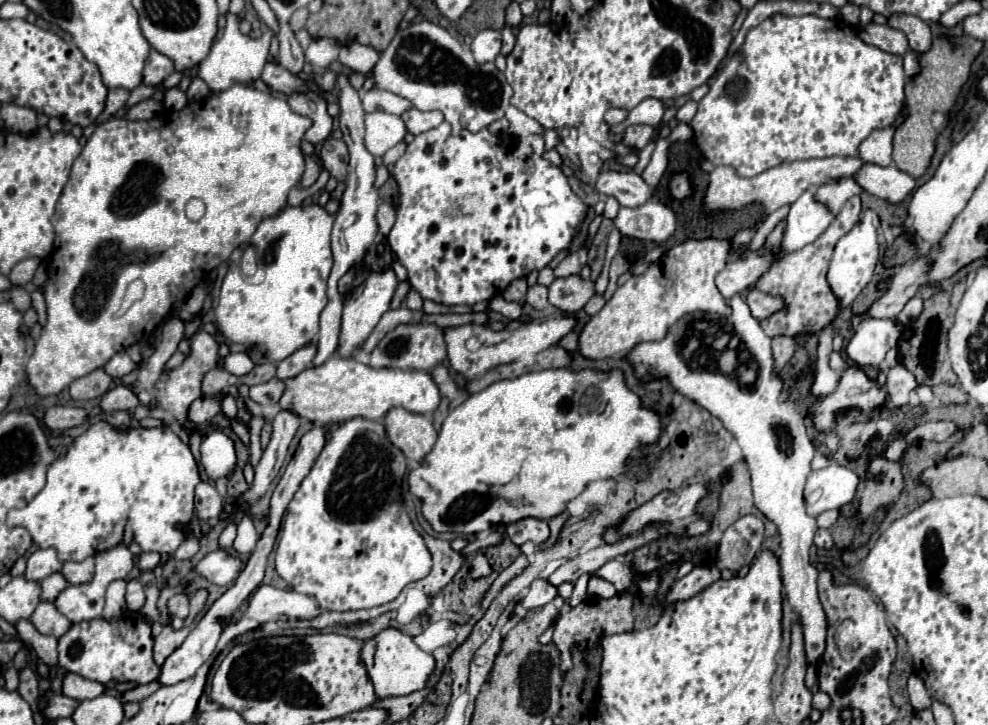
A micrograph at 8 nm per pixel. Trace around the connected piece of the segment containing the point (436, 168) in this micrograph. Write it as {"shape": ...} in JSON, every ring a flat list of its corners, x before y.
{"shape":[[442,122,438,128,432,128,428,132,422,132,418,136,414,136,414,140,406,146,406,152,400,156,400,160,394,164,392,170,392,178,398,184,398,204,396,204,396,224,392,226,390,234,388,234,388,244,390,250,396,254,398,262,408,270,408,282,410,286,424,298,424,300,432,300,444,306,456,306,456,304,476,304,476,302,484,302,490,300,498,294,502,294,506,290,506,286,516,280,516,278,524,278,528,276,532,270,542,270,544,266,548,266,548,262,564,248,570,246,572,238,578,232,578,226,586,214,586,204,572,192,564,172,556,166,552,166,548,160,544,158,526,158,526,160,518,160,512,154,512,142,506,138,500,138,492,132,488,132,488,128,482,128,480,132,470,132,470,130,460,130,456,136,450,134,450,124]]}

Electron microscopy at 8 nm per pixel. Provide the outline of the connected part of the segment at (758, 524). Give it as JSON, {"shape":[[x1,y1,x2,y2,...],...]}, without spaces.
{"shape":[[744,516,734,522,722,536,718,546,718,562,720,570,728,568,738,572,742,566,748,566,756,554,760,552,764,538,764,524,756,516]]}

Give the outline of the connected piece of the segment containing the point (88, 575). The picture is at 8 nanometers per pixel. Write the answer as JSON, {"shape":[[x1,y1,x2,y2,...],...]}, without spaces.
{"shape":[[86,558,84,562,64,562,60,574,64,574,68,584,84,584,94,576,94,558]]}

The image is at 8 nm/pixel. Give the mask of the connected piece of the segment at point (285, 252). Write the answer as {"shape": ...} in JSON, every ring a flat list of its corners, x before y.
{"shape":[[310,204,310,206,296,206,296,208,292,208,292,206,286,206,278,216,270,216,270,218,266,218,264,222,260,222,260,226,256,228,256,232,254,232,254,236,252,236,252,244,254,244,254,248,256,248,256,256,258,256,258,266,264,270,264,282,260,282,260,284,248,284,244,278,242,278,242,272,240,272,240,266,238,266,238,256,240,256,240,250,234,250,234,254,232,254,232,258,230,258,230,266,228,266,228,272,226,272,226,276,224,276,224,280,222,280,222,286,220,286,220,300,218,300,218,306,216,306,216,310,214,310,214,314,216,314,216,324,218,324,218,328,220,328,220,332,226,336,226,340,228,342,236,342,236,344,242,344,242,346,264,346,270,354,272,354,272,362,280,362,280,360,284,360,286,356,290,356,294,350,298,350,298,348,302,348,302,346,306,346,308,342,312,342,314,338,316,338,316,334,318,334,318,316,320,316,320,312,322,312,322,308,326,306,326,302,328,302,328,298,326,298,326,280,328,280,328,274,330,274,330,268,334,268,334,262,332,267,332,250,330,250,330,230,332,230,332,222,334,222,334,218,336,218,336,214,328,214,326,212,326,208,322,208,320,204]]}

